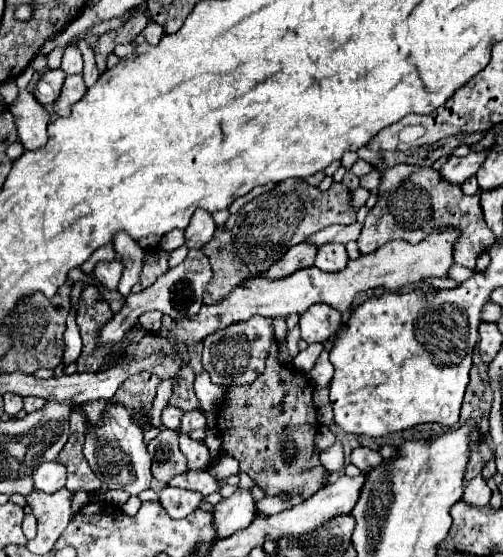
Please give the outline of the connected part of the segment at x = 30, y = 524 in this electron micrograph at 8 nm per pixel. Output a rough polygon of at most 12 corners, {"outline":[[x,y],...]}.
{"outline":[[26,514],[22,530],[28,540],[36,536],[37,520]]}

